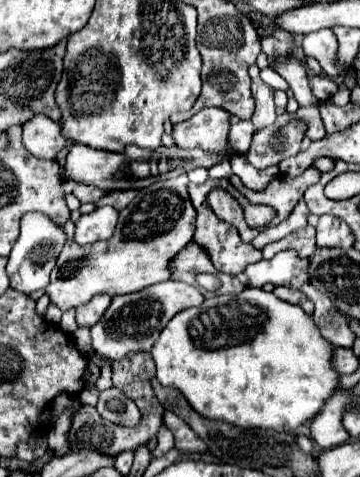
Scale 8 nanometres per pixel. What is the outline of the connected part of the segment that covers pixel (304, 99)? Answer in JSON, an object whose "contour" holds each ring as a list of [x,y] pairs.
{"contour":[[[287,58],[287,62],[277,62],[275,66],[271,66],[275,72],[279,72],[289,88],[293,90],[295,94],[295,100],[299,102],[301,108],[309,108],[309,106],[319,106],[319,100],[313,96],[311,88],[309,88],[309,82],[307,82],[307,72],[305,68],[301,66],[299,60],[295,58]]]}

